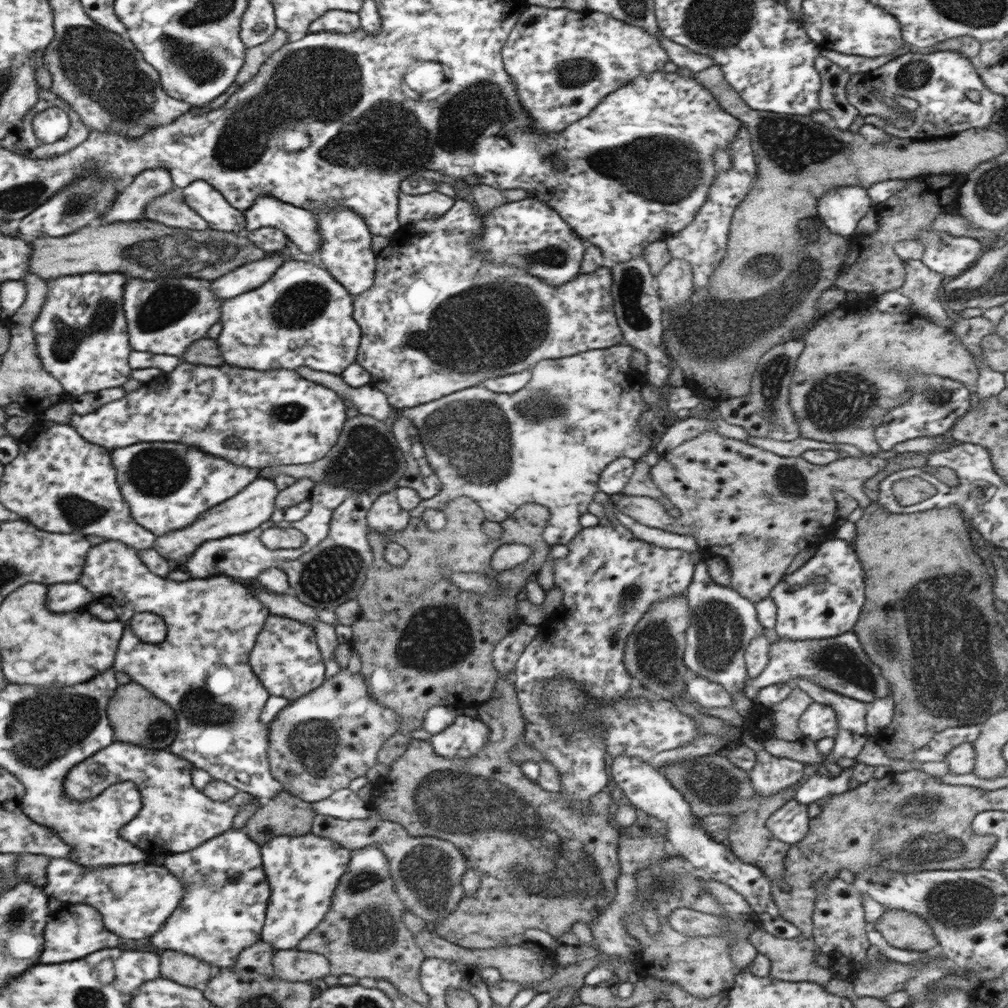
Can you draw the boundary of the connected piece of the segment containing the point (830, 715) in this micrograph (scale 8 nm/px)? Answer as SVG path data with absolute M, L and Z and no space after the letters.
M814 702L799 719L800 732L803 738L814 741L824 738L836 738L838 728L837 713L832 707Z

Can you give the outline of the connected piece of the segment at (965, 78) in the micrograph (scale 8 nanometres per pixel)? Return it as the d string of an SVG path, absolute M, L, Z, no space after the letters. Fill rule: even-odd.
M906 49L903 54L886 62L884 66L865 73L865 78L862 80L868 92L873 92L880 102L887 104L891 110L898 114L907 113L906 109L900 105L898 97L916 100L919 107L918 111L914 114L914 124L909 128L899 130L896 128L897 126L889 124L889 121L876 116L866 116L864 118L865 124L870 124L875 128L881 129L888 135L915 141L927 141L938 136L958 135L960 132L970 129L987 129L992 116L1003 106L1005 98L998 95L998 93L988 93L988 87L986 87L984 81L980 78L979 70L975 69L971 60L968 60L960 52L953 50L934 50L932 52L934 54L924 54L924 52L916 54L916 51ZM966 90L978 90L983 92L985 97L980 102L971 102L966 97Z

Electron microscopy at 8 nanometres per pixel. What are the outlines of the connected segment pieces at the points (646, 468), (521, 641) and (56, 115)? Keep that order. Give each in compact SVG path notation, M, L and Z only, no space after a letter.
M640 460L636 464L636 469L622 490L624 495L628 496L648 496L656 498L658 502L662 502L667 507L670 514L676 514L676 508L668 502L668 497L664 497L664 493L660 491L656 483L652 480L650 467L644 460Z
M523 623L507 633L501 642L497 643L493 651L494 668L500 673L510 674L516 668L516 661L524 653L525 647L532 642L538 634L540 626L528 626Z
M60 108L40 112L32 121L35 136L44 143L62 142L71 130L71 118Z

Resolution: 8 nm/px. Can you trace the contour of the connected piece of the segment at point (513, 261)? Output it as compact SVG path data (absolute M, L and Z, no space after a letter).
M532 197L504 203L504 206L496 206L494 210L482 214L482 228L483 230L477 237L477 244L472 246L472 249L476 249L476 253L484 261L492 261L496 265L508 263L508 265L524 268L528 273L546 281L548 285L563 285L576 275L580 275L581 262L587 243L580 239L571 226L568 226L568 223L564 222L564 219L545 202Z

